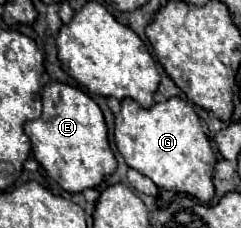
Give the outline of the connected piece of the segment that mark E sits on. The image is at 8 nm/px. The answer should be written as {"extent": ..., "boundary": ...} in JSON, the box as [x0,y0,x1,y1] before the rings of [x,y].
{"extent":[24,83,116,193],"boundary":[[[64,83],[44,87],[42,105],[42,115],[24,125],[24,133],[32,141],[34,159],[44,167],[48,177],[68,193],[98,187],[106,175],[116,171],[116,159],[108,145],[108,129],[100,107],[78,87]]]}

